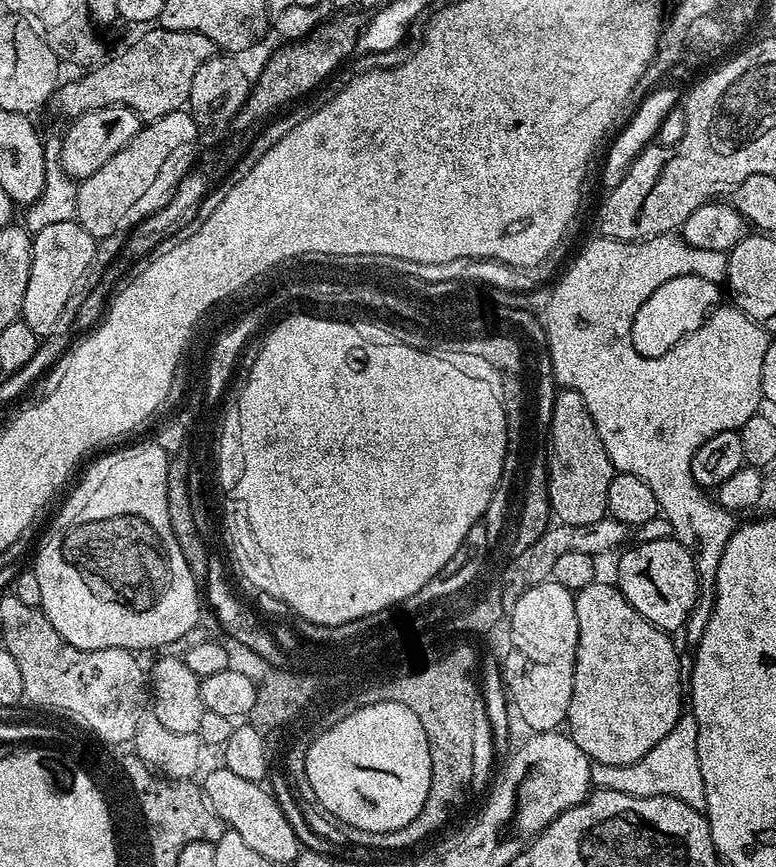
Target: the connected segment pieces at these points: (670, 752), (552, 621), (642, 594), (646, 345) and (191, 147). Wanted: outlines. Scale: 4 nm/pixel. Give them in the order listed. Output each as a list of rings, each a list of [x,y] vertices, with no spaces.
[[[690,714],[680,715],[674,730],[633,764],[606,766],[593,763],[592,782],[596,788],[631,796],[669,796],[686,802],[686,806],[703,809],[706,786],[702,782],[702,766],[698,766],[698,722]]]
[[[552,579],[534,586],[536,592],[529,592],[516,608],[516,648],[510,649],[508,663],[503,669],[504,687],[514,705],[515,715],[521,716],[532,727],[533,733],[557,731],[567,721],[568,707],[574,686],[576,669],[576,647],[578,646],[578,614],[576,598],[566,586],[558,586]]]
[[[676,539],[646,540],[633,543],[629,552],[619,553],[620,561],[616,564],[614,583],[620,592],[654,627],[669,634],[683,629],[688,622],[688,615],[698,603],[696,595],[702,592],[700,579],[689,552]]]
[[[679,275],[678,278],[672,278],[669,282],[658,286],[658,289],[651,292],[650,297],[646,298],[646,302],[634,314],[634,320],[631,323],[631,345],[634,346],[635,352],[646,358],[661,357],[662,354],[668,353],[680,340],[704,324],[709,312],[721,303],[720,292],[722,296],[722,290],[717,281],[704,279],[700,275]]]
[[[188,110],[171,112],[157,120],[147,121],[141,127],[140,133],[126,146],[122,146],[122,150],[118,150],[118,154],[114,154],[114,158],[110,158],[110,162],[102,166],[102,170],[94,170],[90,178],[79,181],[76,189],[74,217],[76,223],[82,225],[89,234],[100,241],[115,232],[117,228],[127,227],[131,230],[141,220],[163,208],[172,193],[176,191],[180,180],[191,171],[196,143],[199,142],[200,135],[202,135],[201,129]]]

